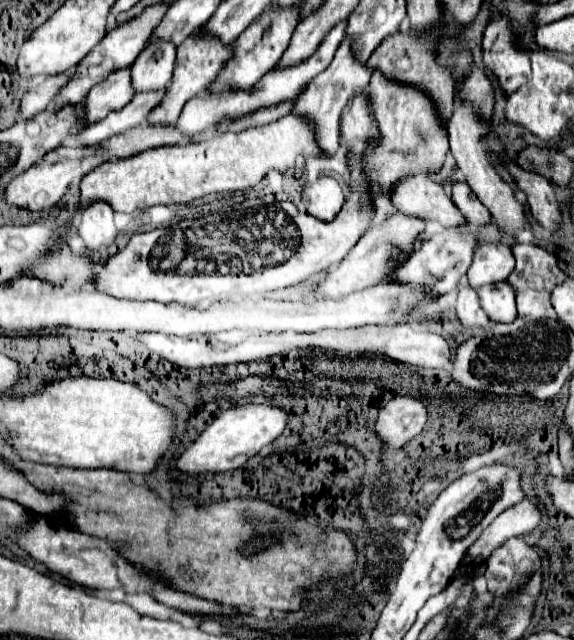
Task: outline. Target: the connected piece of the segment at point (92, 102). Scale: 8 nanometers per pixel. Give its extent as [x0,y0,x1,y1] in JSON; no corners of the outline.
[84,67,134,123]

